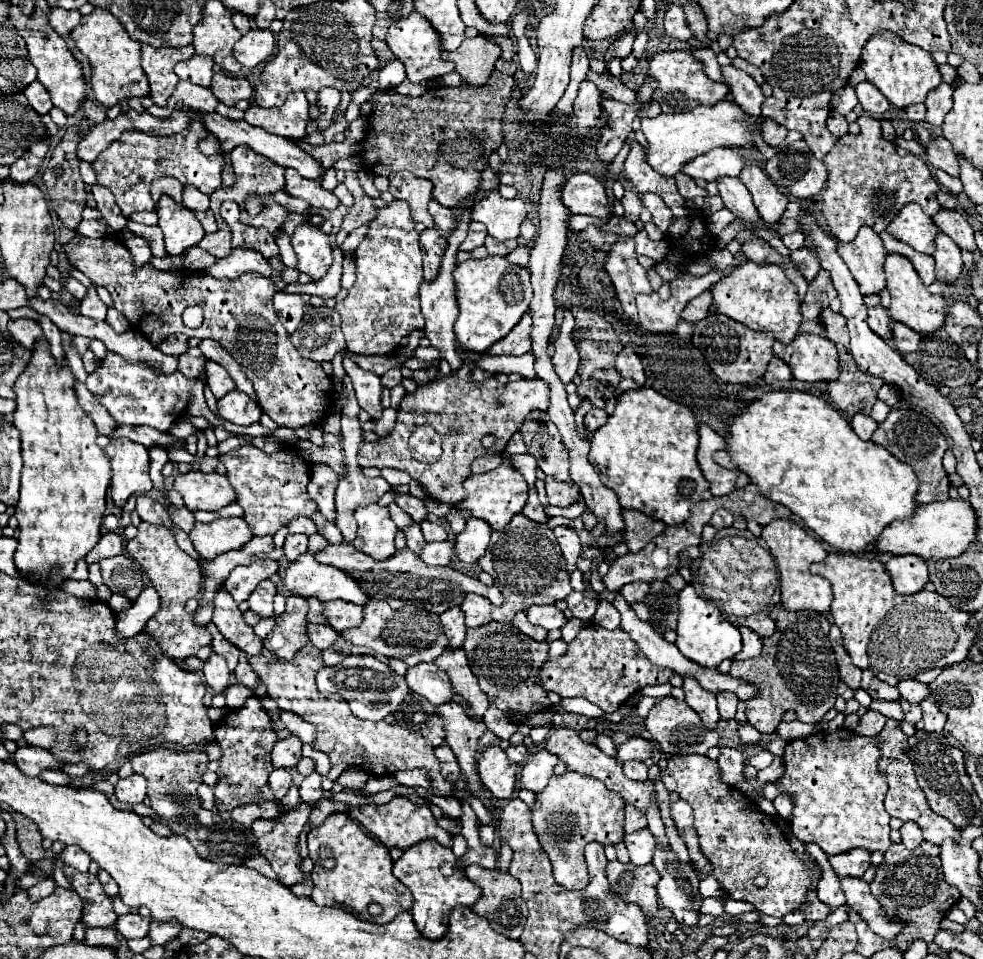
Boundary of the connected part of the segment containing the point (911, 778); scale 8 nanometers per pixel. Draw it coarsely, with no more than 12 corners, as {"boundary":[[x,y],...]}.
{"boundary":[[887,718],[879,732],[879,772],[887,778],[885,808],[915,822],[941,846],[959,838],[919,790],[901,724]]}

